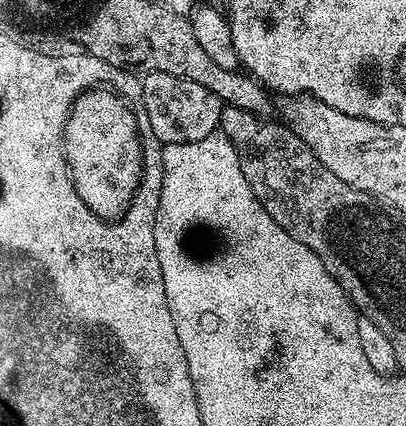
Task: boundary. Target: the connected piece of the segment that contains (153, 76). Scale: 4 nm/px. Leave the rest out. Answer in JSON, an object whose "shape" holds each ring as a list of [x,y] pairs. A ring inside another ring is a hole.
{"shape":[[[148,71],[142,77],[142,109],[149,115],[153,134],[164,145],[169,143],[192,143],[213,134],[220,122],[223,101],[215,93],[189,79],[173,76],[167,72]]]}

